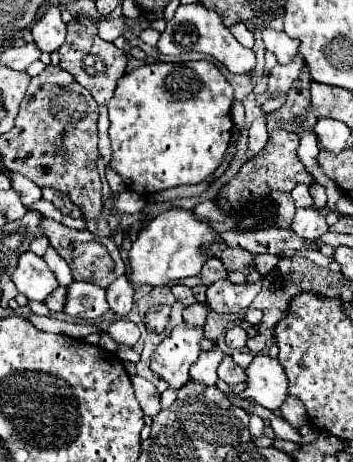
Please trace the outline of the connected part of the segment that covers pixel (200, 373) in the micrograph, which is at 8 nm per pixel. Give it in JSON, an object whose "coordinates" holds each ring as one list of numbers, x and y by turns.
{"coordinates":[[215,349,209,353,201,353,199,359,191,365,191,379,205,383,205,385,215,385,217,383,217,367,223,359,223,351]]}

